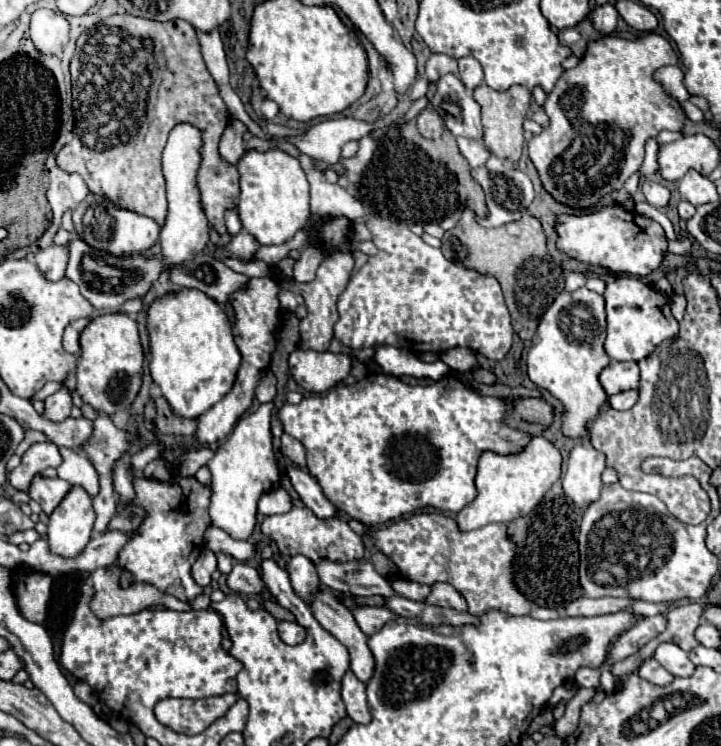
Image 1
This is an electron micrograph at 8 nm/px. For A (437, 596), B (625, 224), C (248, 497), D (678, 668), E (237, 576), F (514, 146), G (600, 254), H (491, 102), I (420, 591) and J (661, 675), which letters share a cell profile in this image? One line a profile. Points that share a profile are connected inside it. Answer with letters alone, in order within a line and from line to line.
A
B G
C
D
E
F H
I
J

